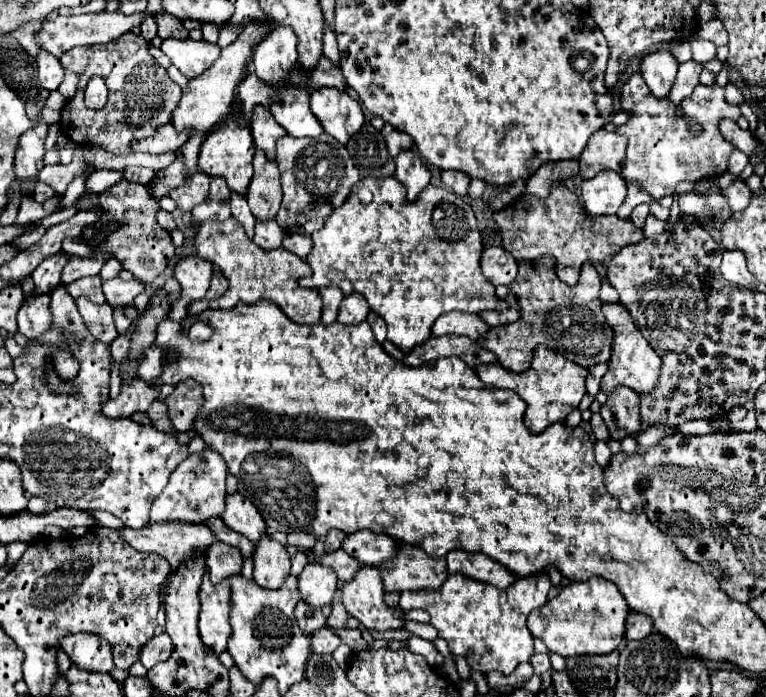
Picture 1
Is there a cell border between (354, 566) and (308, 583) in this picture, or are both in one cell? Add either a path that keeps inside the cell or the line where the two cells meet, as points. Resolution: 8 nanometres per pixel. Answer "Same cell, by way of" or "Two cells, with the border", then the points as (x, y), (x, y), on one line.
Two cells, with the border (314, 560), (316, 563), (323, 564), (323, 566), (328, 566), (329, 568), (335, 570), (341, 584)

